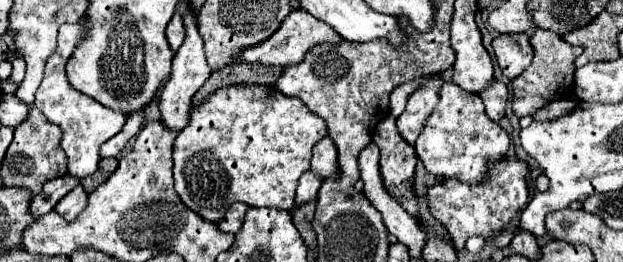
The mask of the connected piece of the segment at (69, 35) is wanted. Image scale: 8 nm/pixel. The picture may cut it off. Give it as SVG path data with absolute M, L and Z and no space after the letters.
M81 18L75 24L63 24L59 28L59 44L57 50L53 52L53 56L48 58L43 82L39 86L39 90L35 92L35 106L47 116L47 120L55 126L61 128L63 138L61 138L61 148L67 154L67 174L83 180L91 174L97 172L99 168L99 148L103 142L107 142L109 138L113 138L115 134L121 132L121 128L127 122L127 114L111 110L99 102L95 102L93 98L87 98L87 94L77 94L77 90L67 84L67 72L65 66L71 58L71 54L75 52L75 46L79 46L79 42L87 36L87 26L85 20Z

